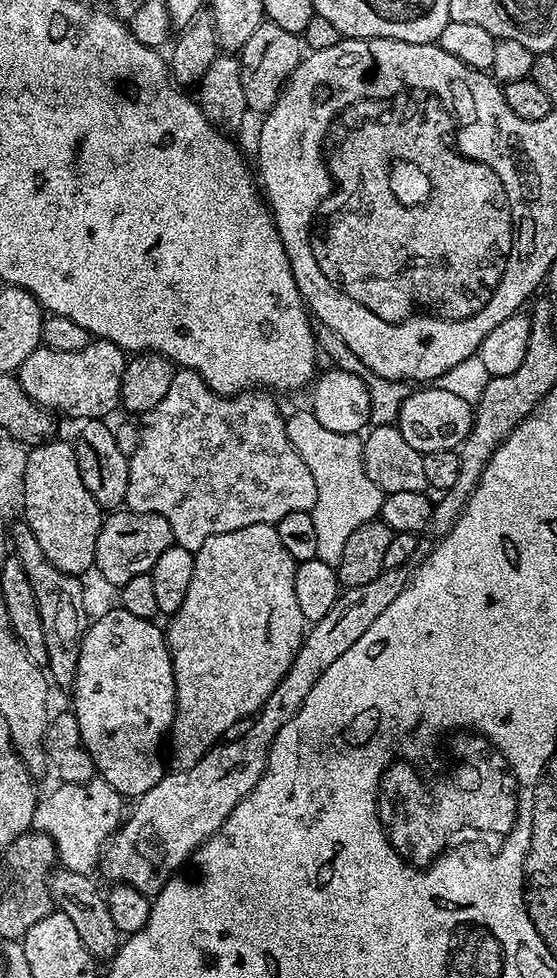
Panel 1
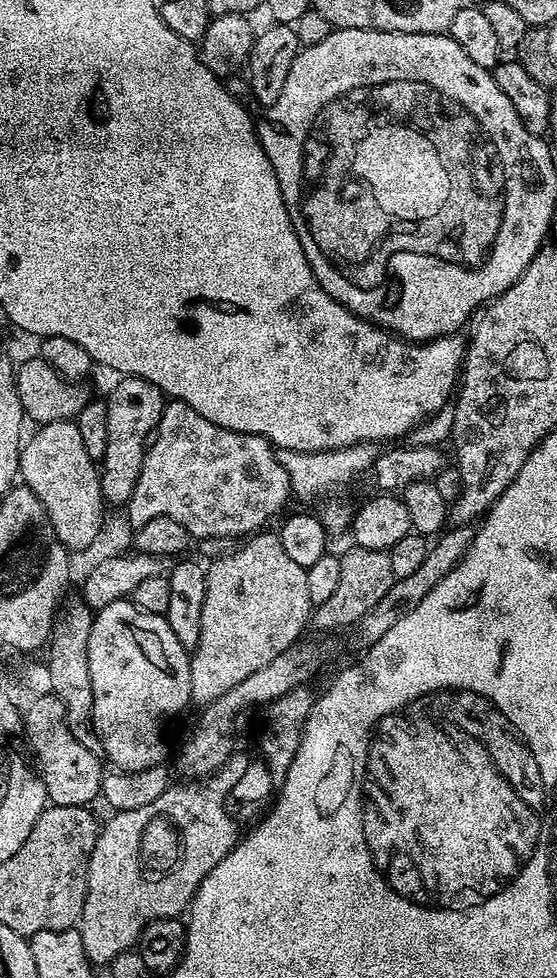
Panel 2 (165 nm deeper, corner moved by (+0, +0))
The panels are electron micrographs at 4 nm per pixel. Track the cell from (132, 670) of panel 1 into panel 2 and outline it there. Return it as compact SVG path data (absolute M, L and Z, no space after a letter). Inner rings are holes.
M125 598L110 602L110 606L93 615L88 665L94 690L92 726L102 742L106 760L108 756L107 763L112 763L111 767L121 772L141 772L157 767L164 756L164 723L184 707L189 707L192 699L189 649L174 638L174 630L170 630L164 616L150 614Z

